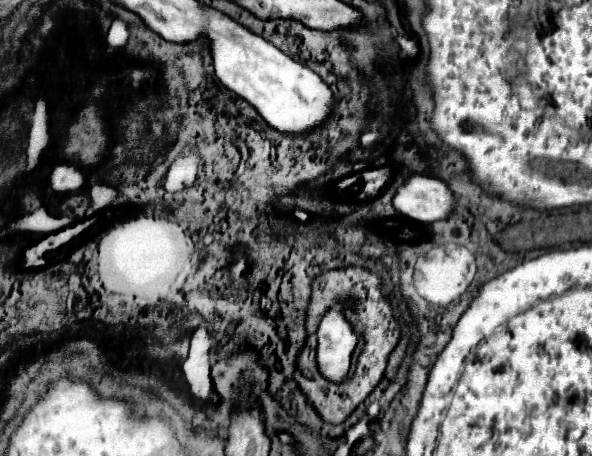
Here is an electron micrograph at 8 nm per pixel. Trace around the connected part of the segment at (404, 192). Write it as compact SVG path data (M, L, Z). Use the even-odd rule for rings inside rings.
M412 174L396 190L392 206L402 216L430 224L450 216L454 208L454 196L442 180L422 174Z

